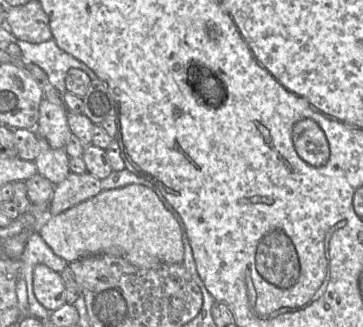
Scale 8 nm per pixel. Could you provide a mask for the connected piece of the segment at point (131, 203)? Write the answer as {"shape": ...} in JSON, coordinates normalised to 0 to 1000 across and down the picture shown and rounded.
{"shape":[[[361,563],[333,575],[281,581],[171,651],[140,661],[105,713],[143,768],[196,804],[253,780],[311,780],[347,792],[383,820],[435,807],[499,807],[507,795],[504,688],[455,636],[438,599],[394,566]]]}

